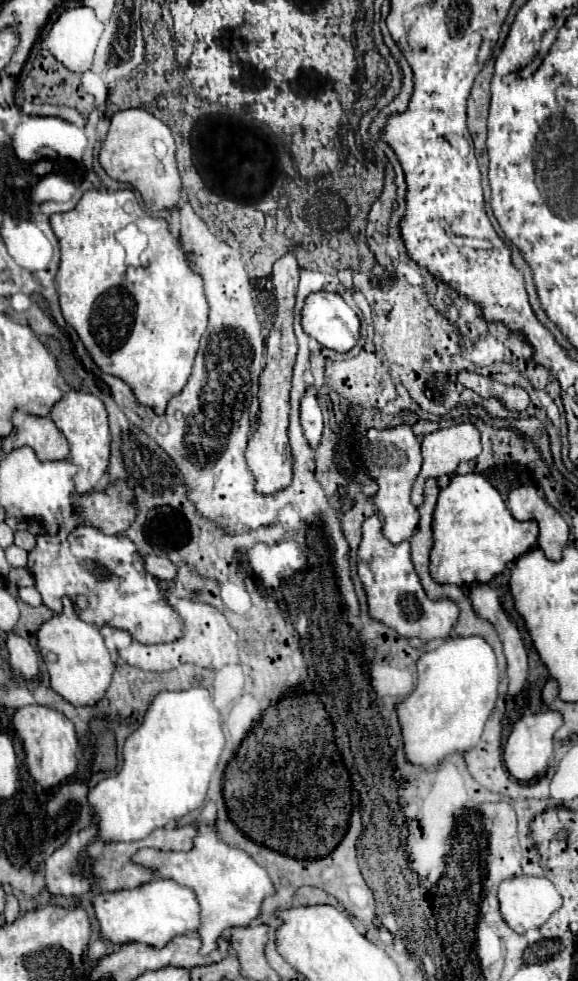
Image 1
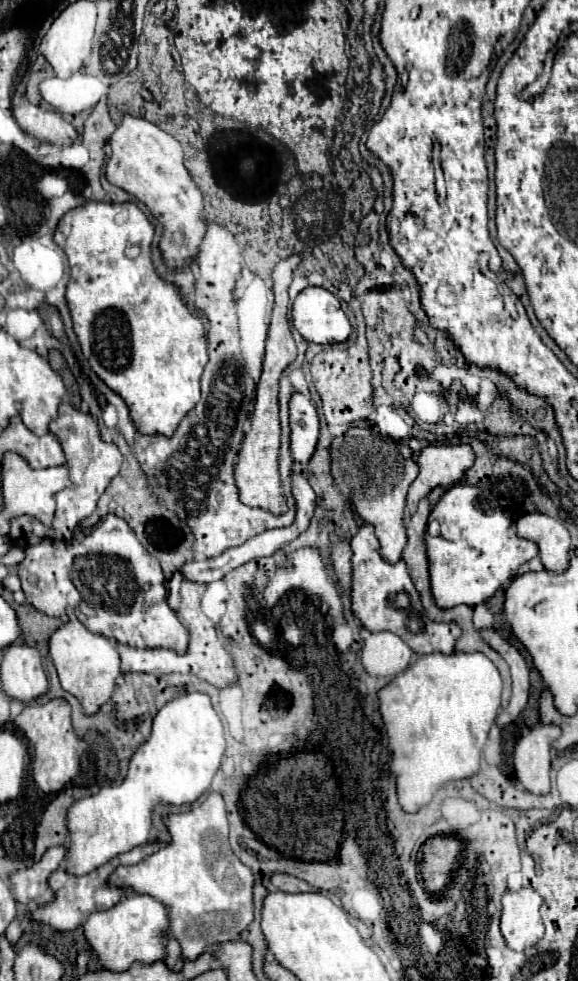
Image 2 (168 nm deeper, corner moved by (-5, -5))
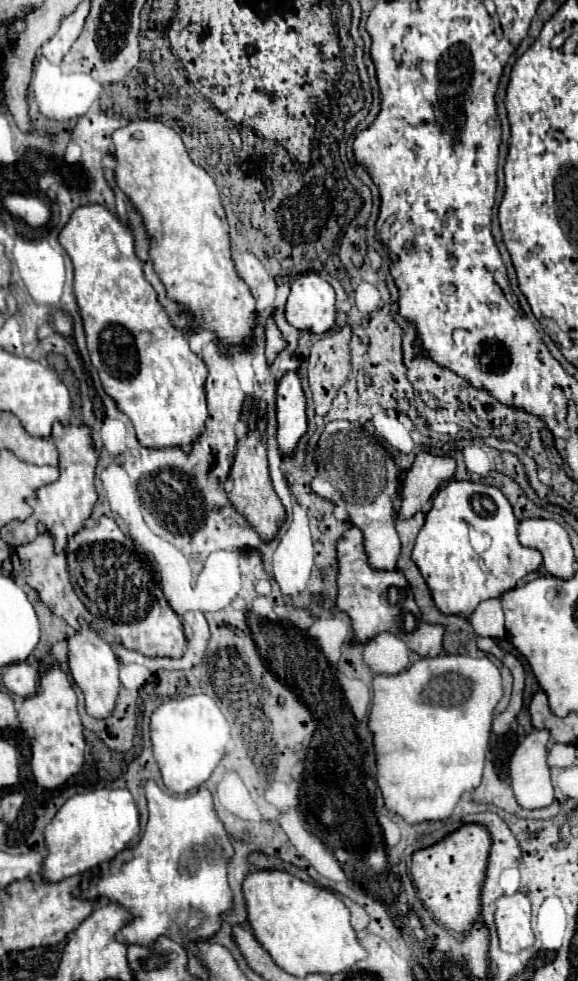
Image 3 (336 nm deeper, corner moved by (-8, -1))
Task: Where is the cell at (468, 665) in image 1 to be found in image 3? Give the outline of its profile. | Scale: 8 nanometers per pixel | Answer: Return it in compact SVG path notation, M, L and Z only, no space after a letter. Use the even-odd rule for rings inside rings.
M424 657L398 675L376 675L372 687L374 697L368 727L374 733L378 785L384 795L384 805L408 823L448 819L460 797L476 789L482 779L494 707L502 697L498 667L488 657Z

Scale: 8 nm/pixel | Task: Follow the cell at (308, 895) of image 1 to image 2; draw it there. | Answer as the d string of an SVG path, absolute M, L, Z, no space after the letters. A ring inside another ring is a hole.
M273 873L273 875L271 875L271 883L273 883L279 891L317 891L317 889L313 889L307 881L297 879L297 877L293 877L293 875L287 875L287 873Z

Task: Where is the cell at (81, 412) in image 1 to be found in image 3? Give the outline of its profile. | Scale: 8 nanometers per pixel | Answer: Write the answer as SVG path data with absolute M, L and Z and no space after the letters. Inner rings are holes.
M54 423L52 439L54 439L58 453L60 453L58 467L60 467L60 481L64 481L64 483L54 481L46 487L40 487L36 493L36 499L30 505L34 507L32 519L46 525L48 533L54 537L56 551L62 553L68 537L72 537L76 531L82 529L84 521L90 517L90 513L98 501L98 493L94 487L98 451L92 447L92 431L88 425L80 425L80 427L66 425L64 427L62 423Z

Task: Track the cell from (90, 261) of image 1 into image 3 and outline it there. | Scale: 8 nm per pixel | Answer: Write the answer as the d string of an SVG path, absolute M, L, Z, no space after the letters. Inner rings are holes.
M82 205L72 213L58 239L74 263L74 295L80 307L88 353L92 365L100 373L104 391L116 401L118 409L130 417L140 445L152 449L182 447L184 451L190 451L192 443L204 431L204 383L208 369L204 361L190 351L184 331L172 325L170 315L160 305L154 287L146 281L142 261L136 255L132 227L104 205Z

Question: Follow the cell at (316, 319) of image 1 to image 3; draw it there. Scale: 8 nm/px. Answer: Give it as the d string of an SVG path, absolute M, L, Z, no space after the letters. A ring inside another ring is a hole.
M316 273L300 275L292 283L286 303L286 319L298 331L326 333L336 323L336 297L328 281Z

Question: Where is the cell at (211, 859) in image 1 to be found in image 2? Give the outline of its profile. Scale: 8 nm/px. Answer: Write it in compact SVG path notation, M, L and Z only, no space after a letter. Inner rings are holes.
M207 793L205 801L183 813L169 813L163 817L171 841L159 851L151 853L137 865L117 867L109 877L109 885L131 889L137 895L151 895L167 907L169 913L169 937L177 939L181 945L183 959L197 959L207 945L237 941L239 933L253 921L253 883L255 875L245 867L229 847L229 827L225 817L225 803L219 793Z

